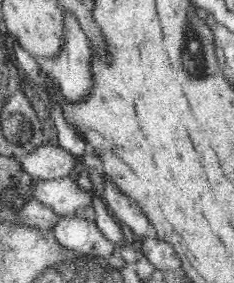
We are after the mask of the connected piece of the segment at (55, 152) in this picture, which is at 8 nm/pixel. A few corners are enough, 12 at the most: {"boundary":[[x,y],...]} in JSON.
{"boundary":[[48,143],[16,160],[33,182],[68,177],[69,151]]}

